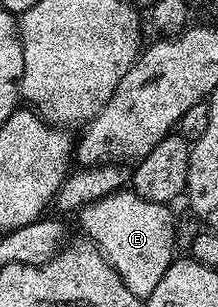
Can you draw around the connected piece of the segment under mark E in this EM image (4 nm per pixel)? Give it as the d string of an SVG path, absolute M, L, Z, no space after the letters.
M119 191L79 209L76 220L82 224L82 229L86 232L83 234L106 256L116 275L150 273L150 290L156 291L156 283L164 279L164 271L168 271L168 267L176 259L176 217L170 211L170 205L140 199L140 195L133 191Z

